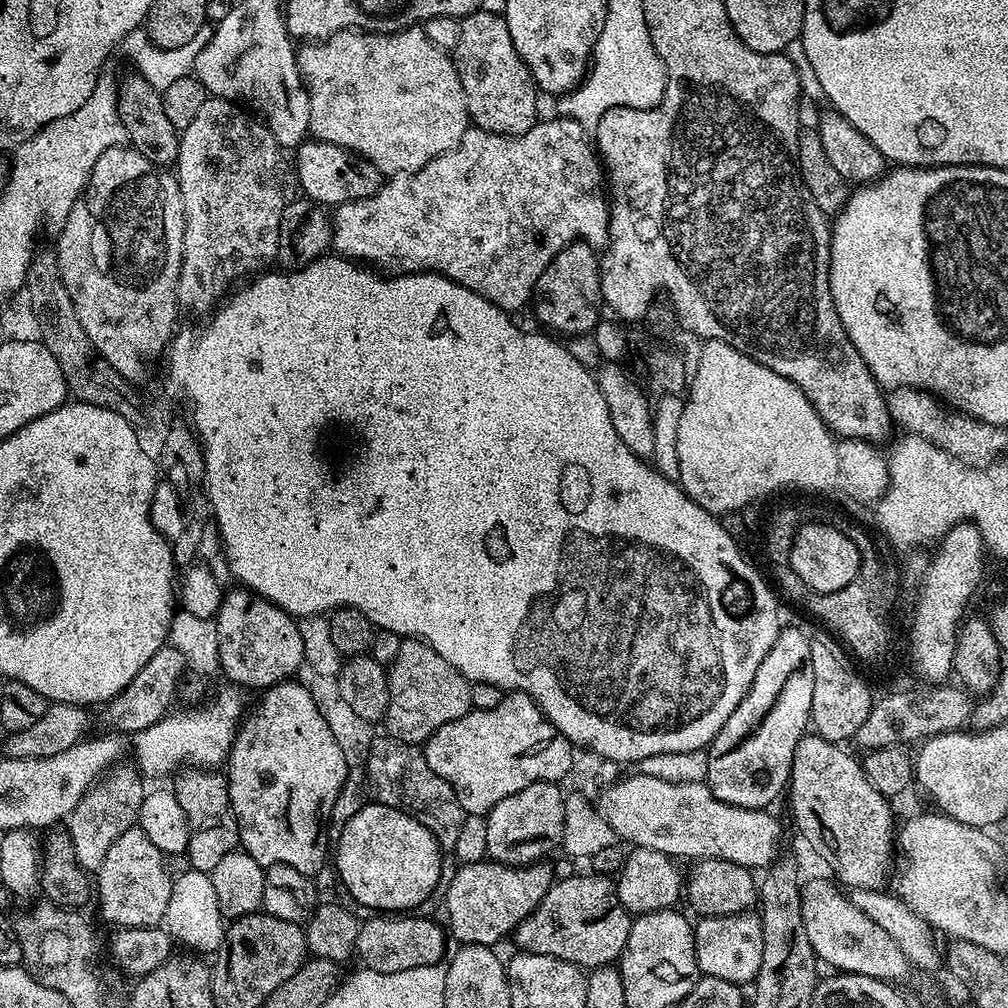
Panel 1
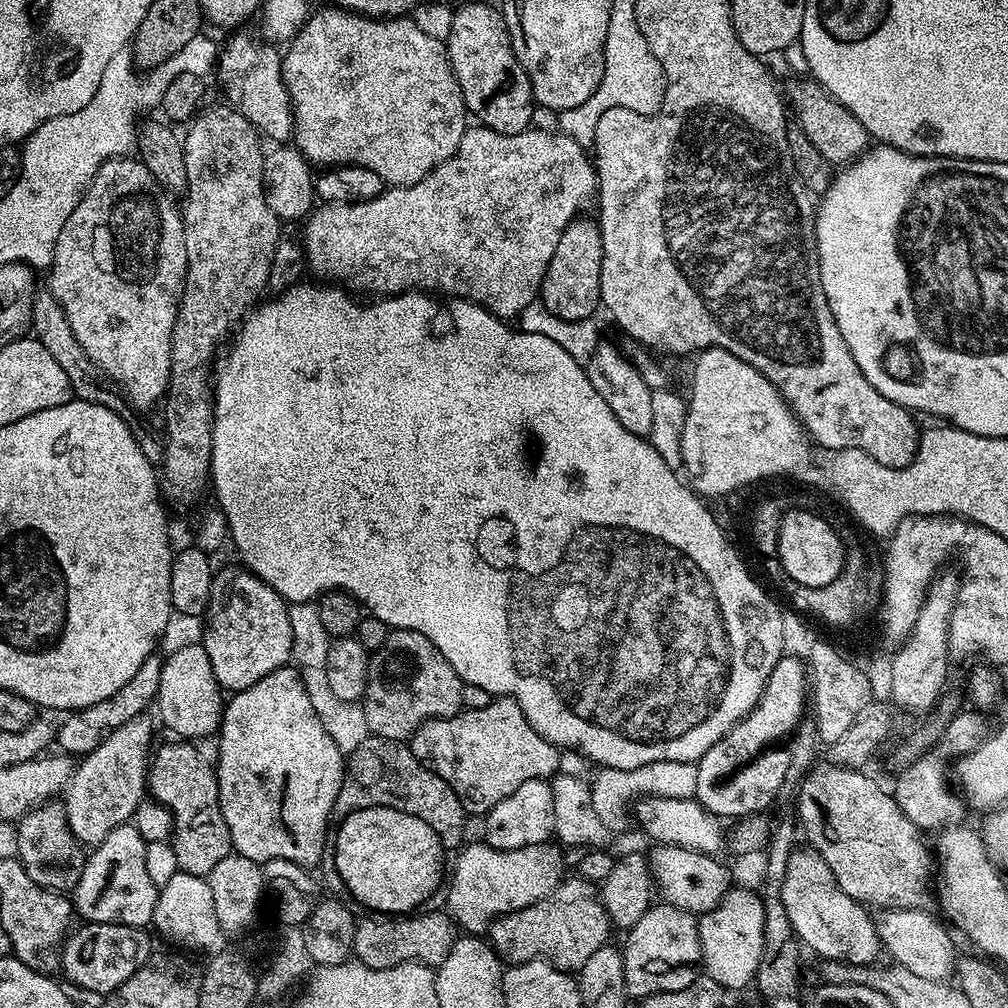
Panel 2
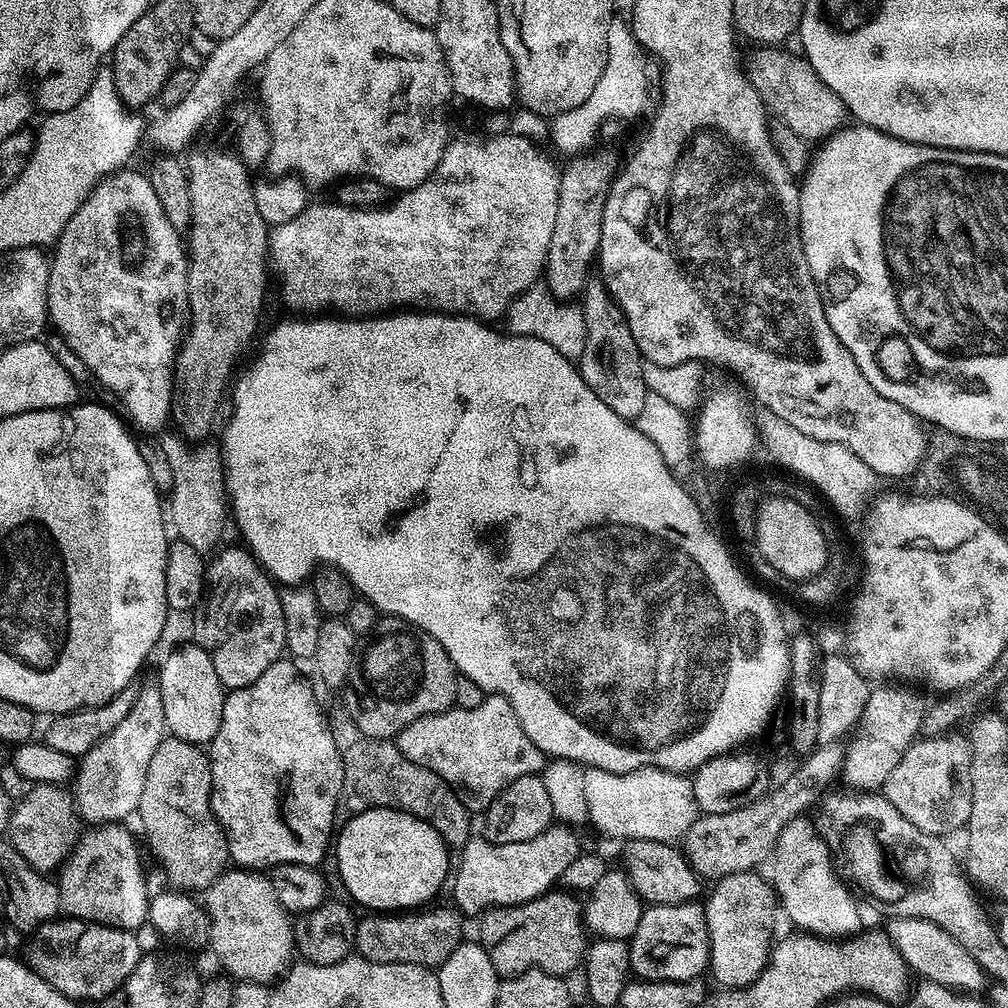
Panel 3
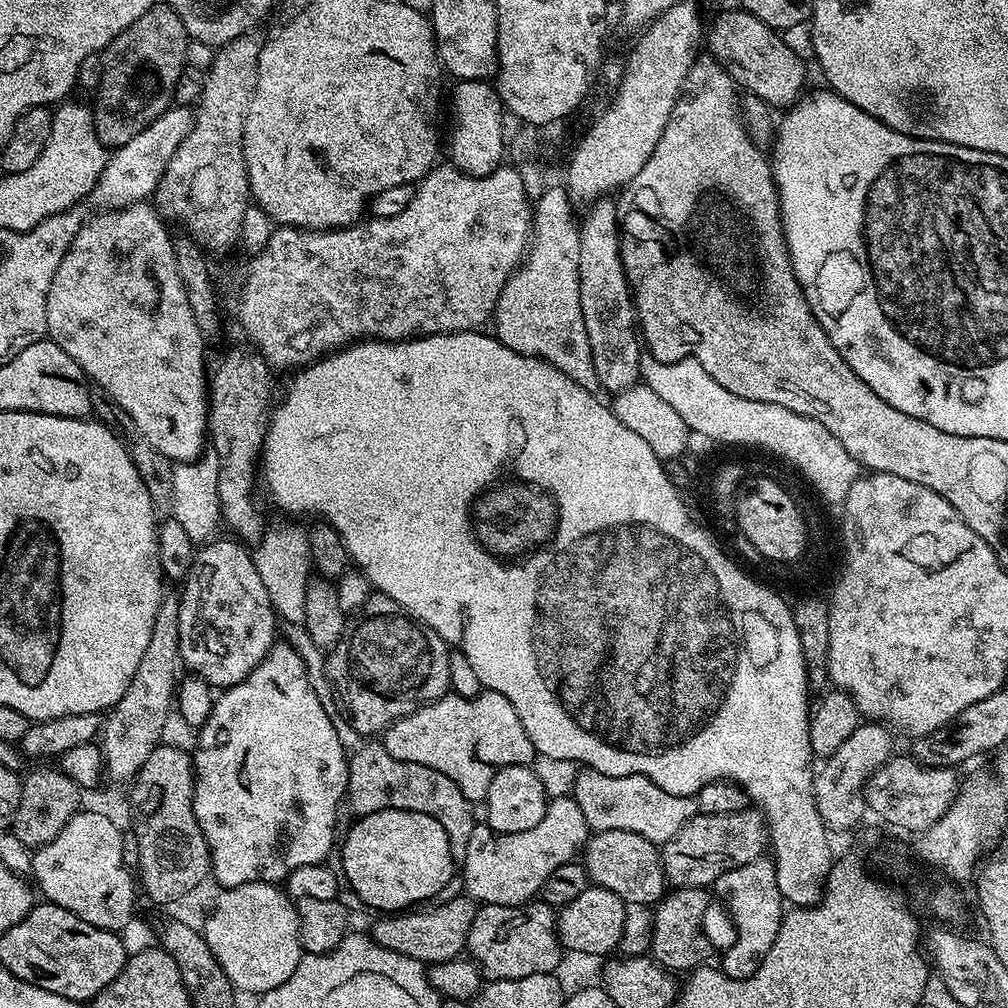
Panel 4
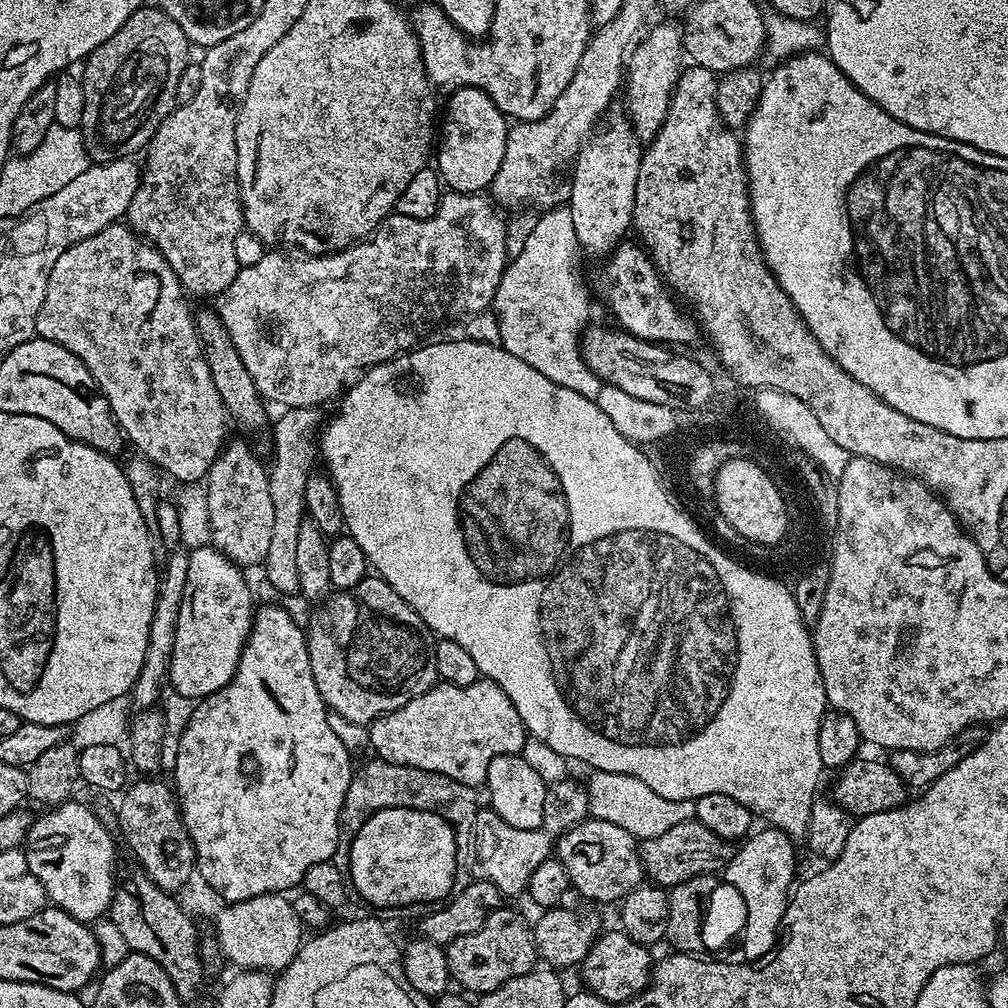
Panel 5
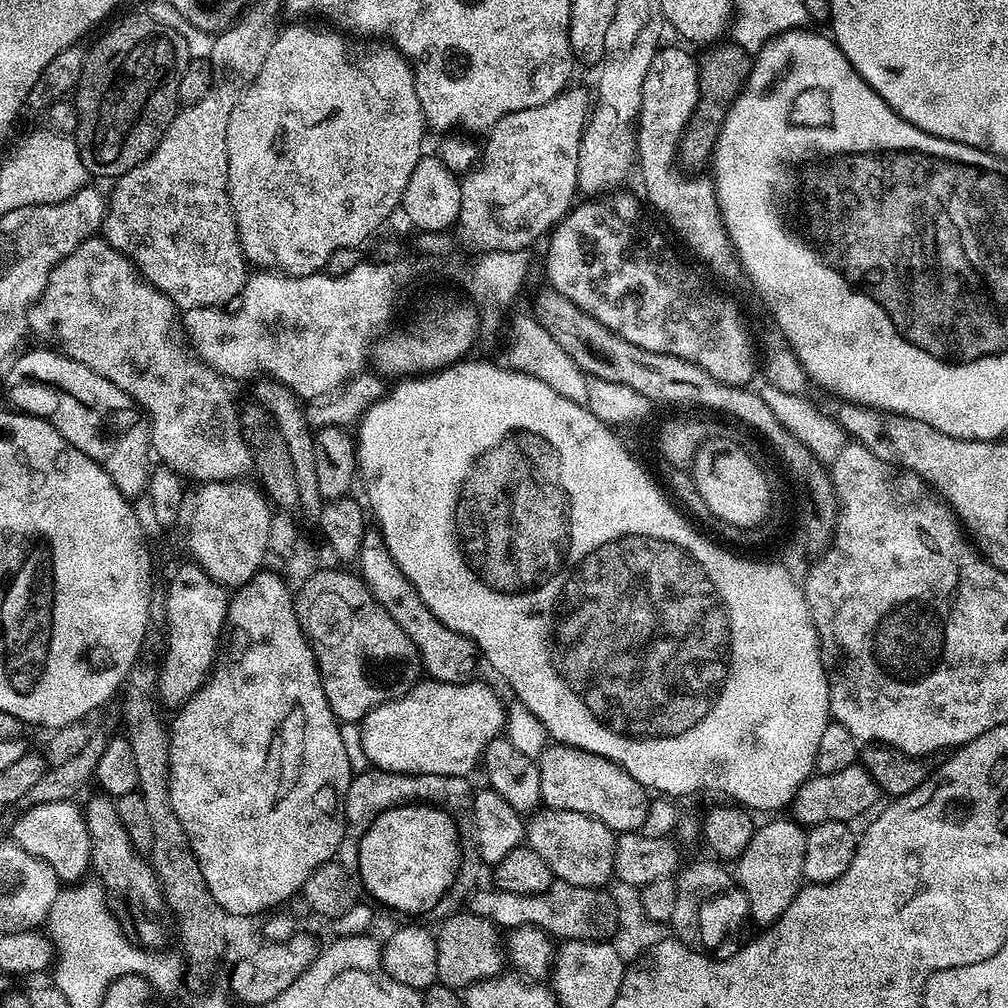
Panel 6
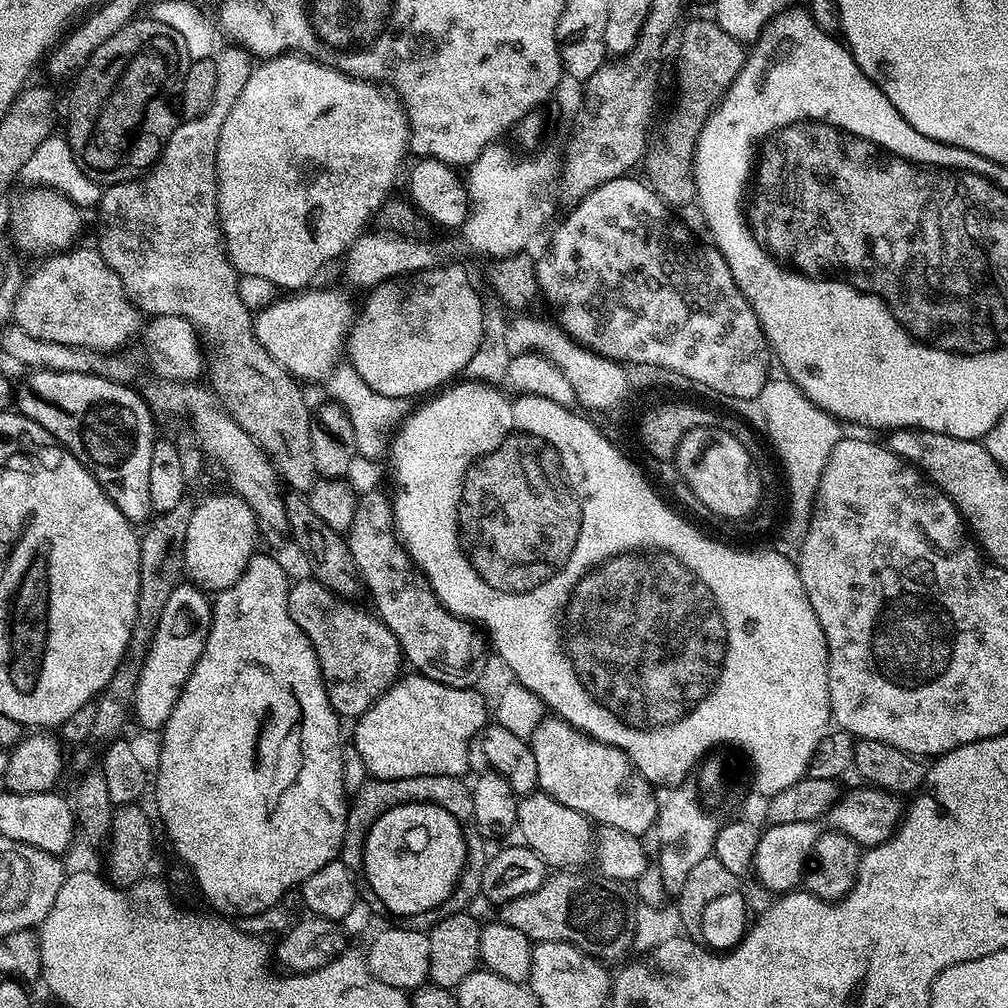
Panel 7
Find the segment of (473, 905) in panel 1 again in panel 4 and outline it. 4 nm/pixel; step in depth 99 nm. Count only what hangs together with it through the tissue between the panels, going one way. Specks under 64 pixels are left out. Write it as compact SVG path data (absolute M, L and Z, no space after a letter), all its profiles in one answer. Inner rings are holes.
M572 796L549 799L542 822L538 822L534 830L522 830L524 836L508 834L508 840L497 840L491 828L484 832L487 826L484 822L477 823L474 834L470 834L470 846L466 846L466 854L462 857L463 891L480 904L498 906L529 903L558 866L577 859L590 835L586 818Z

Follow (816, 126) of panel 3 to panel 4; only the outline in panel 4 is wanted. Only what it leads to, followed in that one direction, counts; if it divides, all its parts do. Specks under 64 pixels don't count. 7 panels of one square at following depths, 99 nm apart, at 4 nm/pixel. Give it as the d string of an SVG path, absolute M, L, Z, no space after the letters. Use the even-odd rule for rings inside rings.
M735 11L722 13L712 29L709 32L707 29L706 44L708 40L711 59L718 61L745 93L762 98L773 109L784 110L795 105L805 91L804 64L799 54L780 37L783 35L777 29L766 26L754 14Z

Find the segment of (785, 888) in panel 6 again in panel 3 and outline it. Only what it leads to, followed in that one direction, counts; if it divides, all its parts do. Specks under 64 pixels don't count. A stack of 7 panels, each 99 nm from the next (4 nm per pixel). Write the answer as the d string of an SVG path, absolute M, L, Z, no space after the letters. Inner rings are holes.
M756 870L726 874L711 885L712 893L709 894L708 900L703 901L708 941L710 942L710 954L708 955L710 976L713 976L720 983L719 987L724 990L750 987L763 974L765 966L768 965L768 957L774 947L772 927L776 924L776 912L778 916L778 901L771 883L765 877L763 880L759 876L760 874Z

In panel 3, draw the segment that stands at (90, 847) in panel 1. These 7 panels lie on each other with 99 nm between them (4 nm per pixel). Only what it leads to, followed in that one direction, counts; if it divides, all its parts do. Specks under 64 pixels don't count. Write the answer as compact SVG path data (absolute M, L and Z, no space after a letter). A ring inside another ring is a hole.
M156 684L143 685L125 718L79 761L74 778L74 784L77 784L74 799L77 813L83 821L98 826L122 822L139 809L147 767L154 751L166 738L166 731L160 687Z

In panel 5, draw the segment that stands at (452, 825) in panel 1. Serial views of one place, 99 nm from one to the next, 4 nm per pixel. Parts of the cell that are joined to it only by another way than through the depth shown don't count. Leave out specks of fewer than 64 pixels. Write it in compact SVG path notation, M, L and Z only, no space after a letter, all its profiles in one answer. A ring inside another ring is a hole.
M372 758L369 764L355 769L352 781L346 790L344 805L340 811L340 829L338 830L338 846L334 850L331 861L338 870L347 873L350 866L350 846L362 830L362 826L374 814L382 810L409 808L410 810L426 810L438 813L456 833L456 850L458 863L456 865L456 888L462 889L473 882L473 836L475 834L475 819L482 809L482 804L476 801L477 789L466 786L454 778L446 778L446 774L438 774L430 770L418 770L414 766L398 766L394 762L386 762Z

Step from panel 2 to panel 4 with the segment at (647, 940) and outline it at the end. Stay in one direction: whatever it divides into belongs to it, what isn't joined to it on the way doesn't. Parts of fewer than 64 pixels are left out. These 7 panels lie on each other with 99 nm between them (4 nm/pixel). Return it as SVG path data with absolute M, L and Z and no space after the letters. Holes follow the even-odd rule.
M677 888L669 891L659 904L655 905L652 918L652 947L650 955L662 968L668 969L673 974L691 973L693 968L701 967L704 960L713 951L706 938L706 930L702 928L702 914L706 914L706 906L710 902L708 888Z

